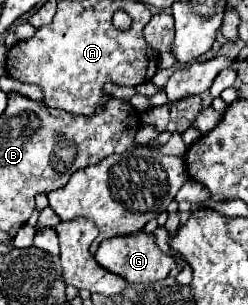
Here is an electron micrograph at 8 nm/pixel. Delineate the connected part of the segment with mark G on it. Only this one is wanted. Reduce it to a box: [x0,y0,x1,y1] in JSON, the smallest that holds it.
[95,233,177,283]

